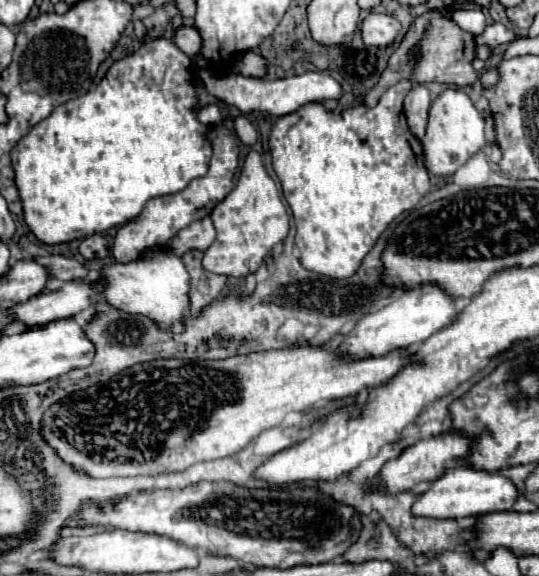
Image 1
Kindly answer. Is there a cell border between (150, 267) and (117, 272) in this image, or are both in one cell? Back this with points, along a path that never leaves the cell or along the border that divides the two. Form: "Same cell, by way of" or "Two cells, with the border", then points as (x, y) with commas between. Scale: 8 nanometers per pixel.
Same cell, by way of (123, 270)

